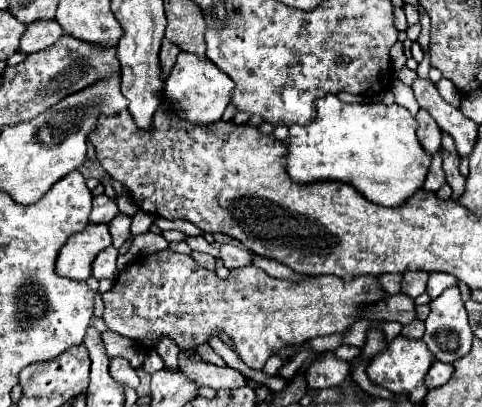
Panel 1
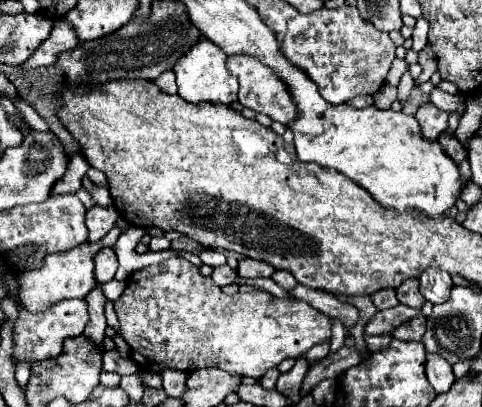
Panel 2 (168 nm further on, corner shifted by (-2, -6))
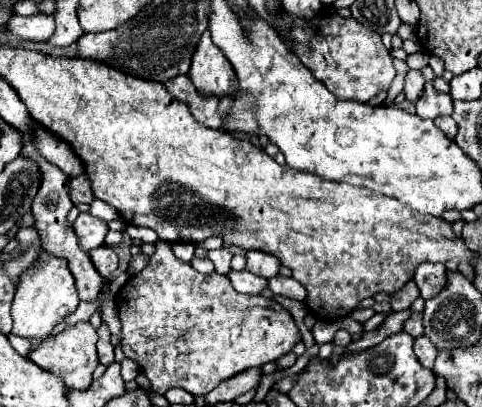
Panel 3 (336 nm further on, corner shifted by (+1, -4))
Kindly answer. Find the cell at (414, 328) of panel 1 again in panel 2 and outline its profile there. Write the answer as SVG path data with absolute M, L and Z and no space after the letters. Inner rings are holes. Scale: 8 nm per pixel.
M418 316L418 318L412 318L412 320L404 322L402 326L398 326L392 332L392 336L400 338L400 340L422 340L424 332L426 332L426 318Z

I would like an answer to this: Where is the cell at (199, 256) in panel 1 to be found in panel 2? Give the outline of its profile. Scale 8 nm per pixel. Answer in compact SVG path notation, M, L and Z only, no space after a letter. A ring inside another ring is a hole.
M224 264L224 266L214 268L214 272L212 272L210 278L212 278L218 286L226 286L226 284L232 284L232 282L234 282L236 270L232 270L228 264Z

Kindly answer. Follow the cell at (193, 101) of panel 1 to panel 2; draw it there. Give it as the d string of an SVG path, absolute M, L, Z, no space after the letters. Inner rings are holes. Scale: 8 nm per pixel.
M202 38L198 44L194 44L178 62L176 62L176 84L178 84L178 96L182 96L186 102L210 102L210 104L232 104L238 98L238 80L226 72L224 68L226 54L210 40Z

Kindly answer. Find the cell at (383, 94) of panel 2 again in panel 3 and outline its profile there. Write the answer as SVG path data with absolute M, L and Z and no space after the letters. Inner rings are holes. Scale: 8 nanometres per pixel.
M409 70L407 78L405 78L405 96L407 96L407 100L415 102L423 92L423 84L425 84L425 78L421 76L421 72L419 70Z

